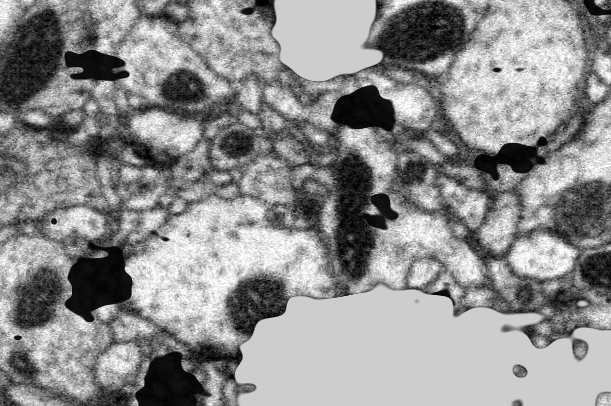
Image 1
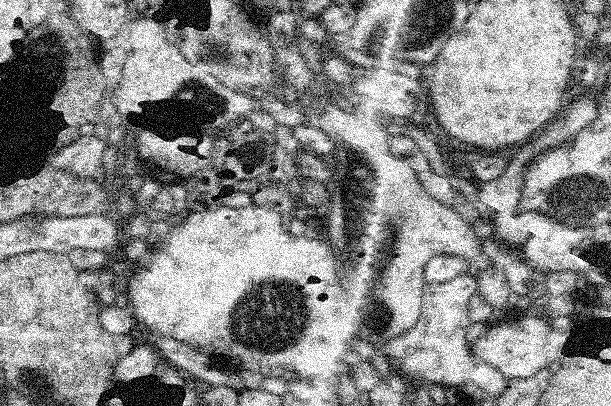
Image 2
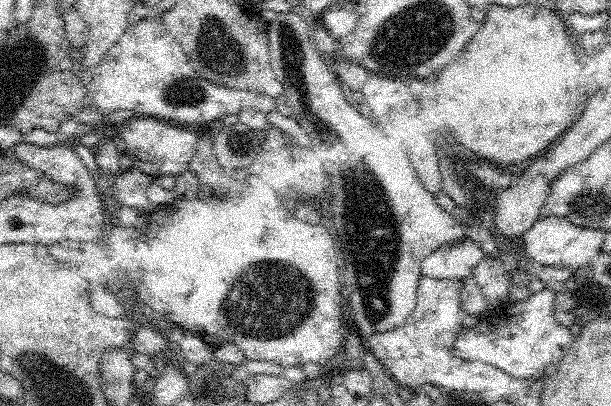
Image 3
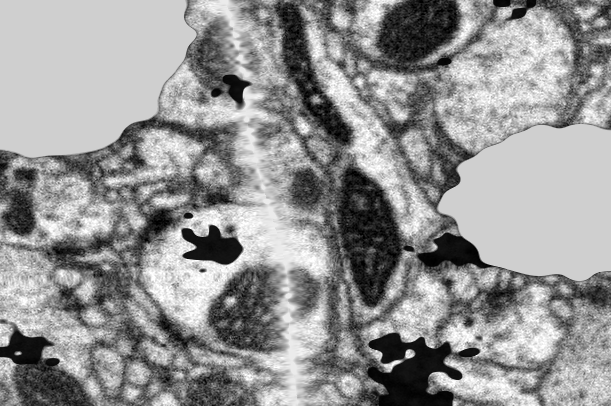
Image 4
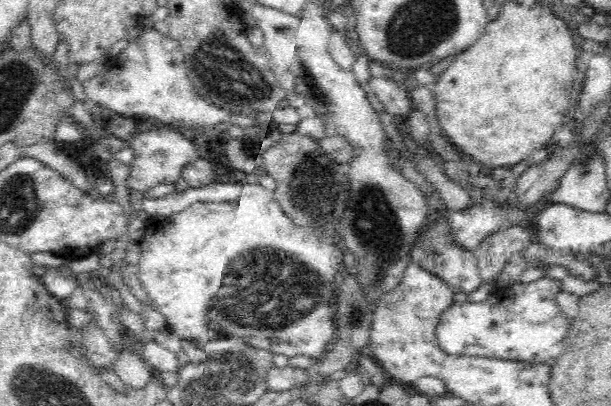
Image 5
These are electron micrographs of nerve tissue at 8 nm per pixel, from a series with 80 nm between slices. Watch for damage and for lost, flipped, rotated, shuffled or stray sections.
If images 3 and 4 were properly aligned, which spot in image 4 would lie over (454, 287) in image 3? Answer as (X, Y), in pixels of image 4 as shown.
(446, 283)

